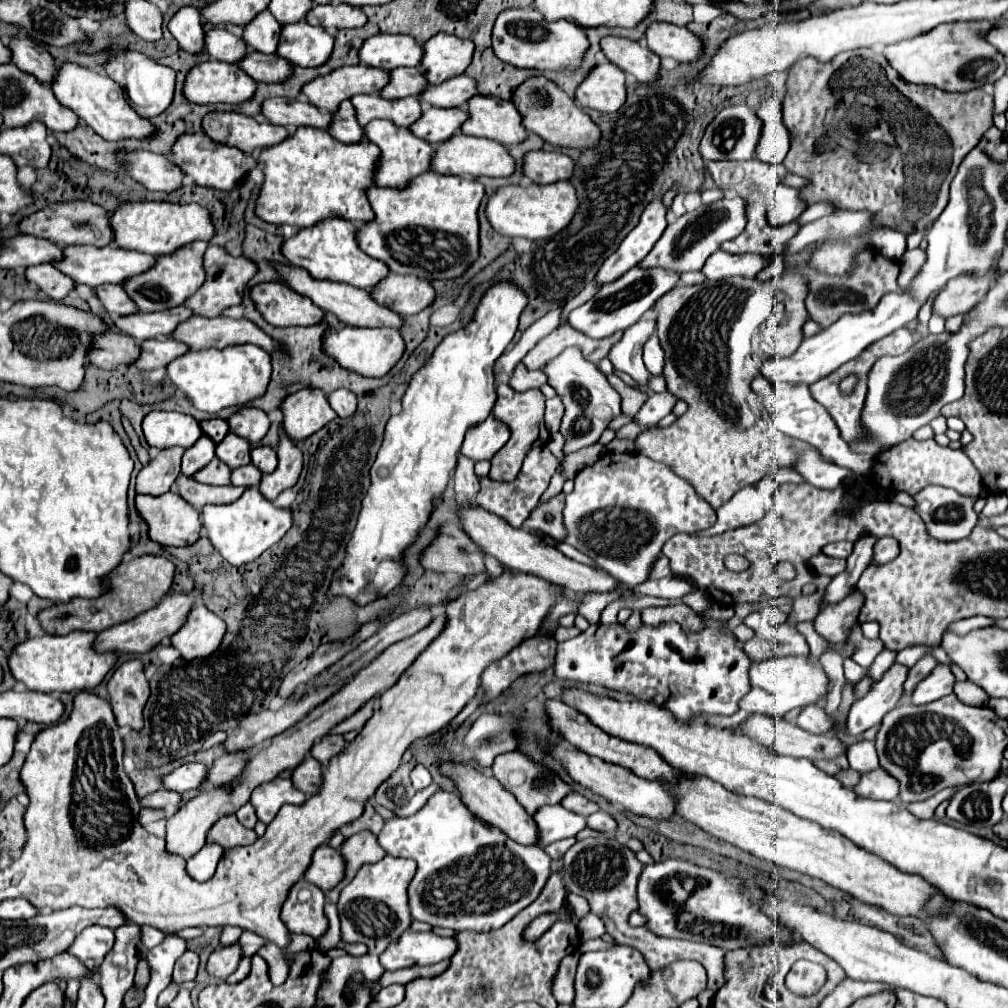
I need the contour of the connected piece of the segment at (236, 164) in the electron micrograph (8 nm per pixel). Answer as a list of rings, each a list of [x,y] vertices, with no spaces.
[[[205,133],[181,135],[177,139],[177,143],[173,145],[173,163],[179,165],[183,169],[183,173],[189,175],[197,185],[213,187],[219,191],[235,189],[245,179],[245,175],[257,165],[257,161],[253,157],[245,157],[245,153],[235,147],[215,143]]]

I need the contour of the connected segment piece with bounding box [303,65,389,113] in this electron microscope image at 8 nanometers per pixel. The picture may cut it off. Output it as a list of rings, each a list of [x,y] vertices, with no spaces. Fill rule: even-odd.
[[[369,65],[341,67],[325,77],[317,77],[315,81],[307,83],[303,87],[303,95],[317,109],[327,109],[327,113],[335,113],[335,109],[339,109],[339,101],[361,93],[381,93],[387,81],[389,71],[383,69],[375,69]]]

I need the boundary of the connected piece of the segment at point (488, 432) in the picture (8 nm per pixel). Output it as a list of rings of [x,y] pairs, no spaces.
[[[489,415],[483,423],[475,425],[463,441],[461,453],[471,461],[491,461],[491,457],[505,445],[509,439],[509,429],[493,415]]]

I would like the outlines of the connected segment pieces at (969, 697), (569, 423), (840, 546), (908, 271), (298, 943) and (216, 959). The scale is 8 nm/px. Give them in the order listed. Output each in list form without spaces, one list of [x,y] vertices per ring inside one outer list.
[[[957,681],[955,683],[955,695],[963,703],[975,705],[975,707],[985,707],[989,703],[989,695],[981,687],[977,687],[975,683],[971,683],[971,681],[965,681],[965,683],[959,683]]]
[[[579,349],[563,351],[543,371],[549,377],[549,385],[557,391],[557,395],[565,403],[565,417],[561,423],[561,433],[567,441],[567,453],[573,453],[573,451],[579,451],[583,447],[597,443],[601,433],[609,427],[611,419],[621,413],[621,397],[609,385],[605,373],[601,373],[595,363],[587,361]]]
[[[839,541],[839,543],[829,543],[825,545],[823,553],[829,555],[829,557],[839,557],[839,559],[847,559],[853,551],[853,543],[849,541]]]
[[[913,249],[913,251],[905,251],[903,259],[901,259],[901,273],[899,273],[899,285],[905,289],[907,285],[911,285],[915,273],[919,273],[921,265],[925,261],[925,251],[923,249]]]
[[[291,933],[291,941],[283,949],[283,953],[295,955],[295,953],[301,953],[301,951],[307,951],[307,949],[313,949],[313,947],[315,947],[315,939],[313,937],[309,937],[309,935],[293,935]]]
[[[239,943],[221,947],[211,953],[209,963],[207,963],[207,973],[217,979],[227,979],[231,973],[235,973],[241,957],[243,957],[243,951]]]

